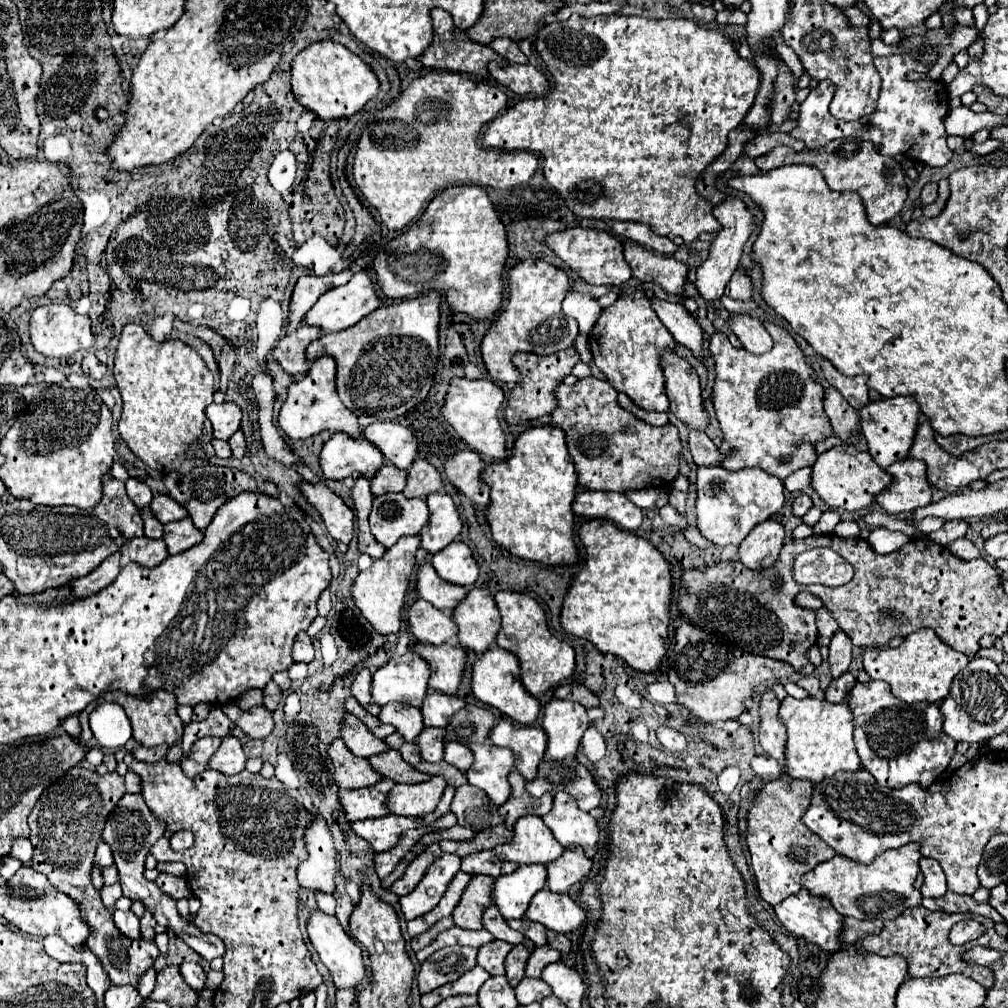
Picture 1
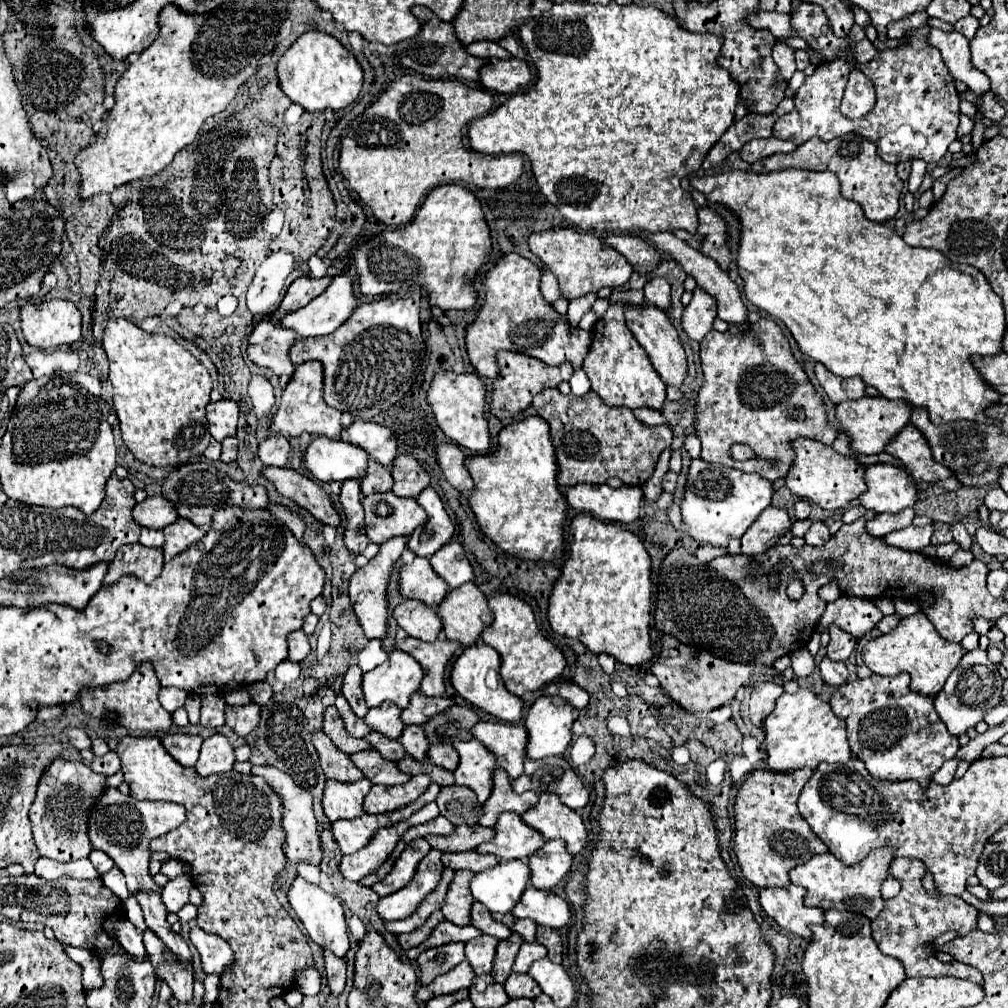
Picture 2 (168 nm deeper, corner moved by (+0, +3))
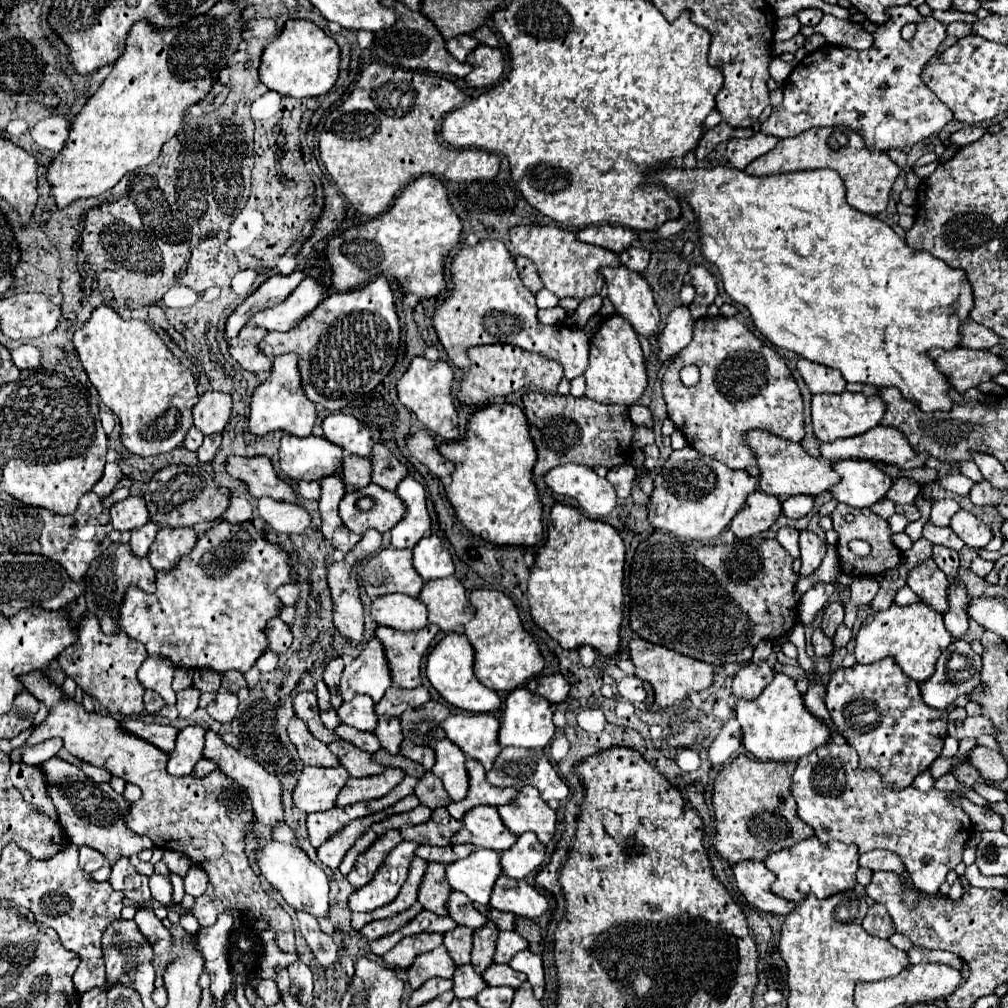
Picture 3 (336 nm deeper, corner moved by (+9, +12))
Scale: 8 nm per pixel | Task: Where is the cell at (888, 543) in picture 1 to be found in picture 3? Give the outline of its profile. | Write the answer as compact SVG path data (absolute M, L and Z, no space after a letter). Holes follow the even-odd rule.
M943 499L934 502L932 514L929 516L930 522L940 527L947 527L951 518L960 510L959 504L953 499Z

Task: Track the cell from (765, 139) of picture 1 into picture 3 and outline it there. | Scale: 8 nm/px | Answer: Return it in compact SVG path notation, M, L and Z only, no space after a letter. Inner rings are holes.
M762 132L750 136L750 138L732 138L728 142L728 160L734 168L744 170L746 164L756 160L758 156L770 152L778 144L778 138L766 136Z

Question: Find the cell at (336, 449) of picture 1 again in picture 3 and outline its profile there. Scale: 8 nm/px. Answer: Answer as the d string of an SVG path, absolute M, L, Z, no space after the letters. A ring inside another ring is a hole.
M282 436L280 466L296 480L322 480L340 472L344 460L342 446L334 446L324 436Z

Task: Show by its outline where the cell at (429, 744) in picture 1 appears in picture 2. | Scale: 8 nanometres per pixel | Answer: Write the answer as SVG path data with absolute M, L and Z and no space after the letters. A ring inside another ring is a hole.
M407 725L401 733L401 745L409 757L413 757L417 761L425 761L429 743L427 743L427 737L425 737L425 731L421 725Z

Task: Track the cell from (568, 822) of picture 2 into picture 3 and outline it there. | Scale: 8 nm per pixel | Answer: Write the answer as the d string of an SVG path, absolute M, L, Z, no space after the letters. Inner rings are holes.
M524 786L518 792L518 798L510 804L498 806L498 814L506 828L510 828L516 836L524 832L538 834L542 844L548 844L554 838L558 816L542 798L534 786Z

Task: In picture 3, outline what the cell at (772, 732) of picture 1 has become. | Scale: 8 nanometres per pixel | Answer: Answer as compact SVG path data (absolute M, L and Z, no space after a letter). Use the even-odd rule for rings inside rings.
M762 662L762 664L744 664L736 676L734 676L734 682L732 682L732 690L734 690L734 696L736 698L744 698L744 700L756 700L764 686L770 684L774 678L774 670Z

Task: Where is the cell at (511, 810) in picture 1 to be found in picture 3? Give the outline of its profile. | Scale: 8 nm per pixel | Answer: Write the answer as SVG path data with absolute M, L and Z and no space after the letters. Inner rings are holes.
M468 758L466 768L468 768L468 774L470 774L470 790L468 790L468 796L464 800L452 802L446 808L452 818L462 820L468 810L472 810L474 806L482 806L482 804L502 806L506 802L512 802L514 796L518 794L516 788L498 788L498 786L492 786L486 780L486 770L474 758Z

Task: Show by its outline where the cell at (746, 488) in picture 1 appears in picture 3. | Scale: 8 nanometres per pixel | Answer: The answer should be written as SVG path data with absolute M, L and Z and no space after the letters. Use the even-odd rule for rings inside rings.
M692 446L674 450L654 480L656 490L650 498L648 520L654 528L690 540L716 538L742 510L748 494L758 488L758 478L746 470L732 470L726 464L698 454Z

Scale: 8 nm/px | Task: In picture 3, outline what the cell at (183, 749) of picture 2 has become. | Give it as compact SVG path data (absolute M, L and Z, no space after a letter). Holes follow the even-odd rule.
M126 718L122 720L122 726L126 730L130 730L132 734L152 742L154 746L158 746L164 752L174 752L176 746L176 738L178 738L178 728L174 726L164 726L164 724L146 724L142 720L134 720L134 718Z

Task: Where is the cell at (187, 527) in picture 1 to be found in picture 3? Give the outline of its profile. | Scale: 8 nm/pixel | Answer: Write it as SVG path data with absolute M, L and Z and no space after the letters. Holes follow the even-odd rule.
M162 528L150 546L148 560L154 570L170 570L176 560L188 554L196 542L198 534L194 528Z

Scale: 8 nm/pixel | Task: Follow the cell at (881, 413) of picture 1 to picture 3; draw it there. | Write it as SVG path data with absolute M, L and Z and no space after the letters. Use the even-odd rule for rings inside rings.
M842 392L842 394L814 394L812 396L812 424L814 434L822 442L834 442L838 438L850 438L858 436L874 426L880 424L886 410L886 402L878 396L864 396L854 392Z

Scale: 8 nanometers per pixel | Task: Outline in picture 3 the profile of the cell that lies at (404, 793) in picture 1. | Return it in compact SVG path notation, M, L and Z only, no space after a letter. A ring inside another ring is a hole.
M386 768L378 776L368 776L368 778L350 778L342 792L338 794L338 806L350 806L356 802L368 802L382 798L388 794L402 778L406 776L404 770L400 768Z

